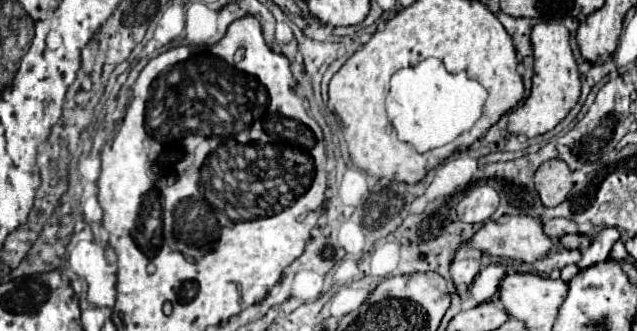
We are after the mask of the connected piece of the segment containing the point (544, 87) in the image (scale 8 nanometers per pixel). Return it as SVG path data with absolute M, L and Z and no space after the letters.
M539 22L533 26L531 44L535 54L535 74L533 74L531 96L525 100L523 106L511 112L509 124L507 124L507 130L511 134L523 134L527 138L553 130L577 104L581 94L579 70L569 46L569 30L559 22Z

